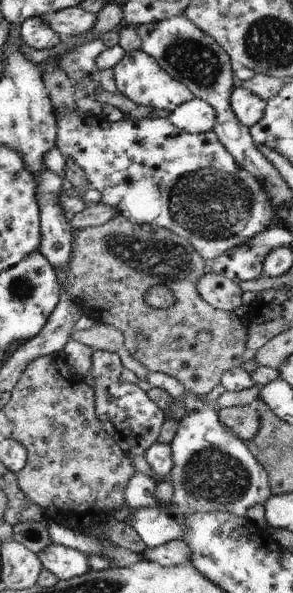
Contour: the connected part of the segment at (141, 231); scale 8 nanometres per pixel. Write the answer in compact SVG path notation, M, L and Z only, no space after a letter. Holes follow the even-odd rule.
M121 214L97 227L86 227L74 232L70 260L66 265L63 288L73 298L82 314L97 323L113 326L121 331L125 350L148 372L173 378L195 397L204 397L220 384L225 371L241 366L245 352L246 328L244 320L228 311L216 311L197 293L197 282L204 276L207 262L194 250L189 240L176 236L161 226L134 224ZM162 285L174 296L174 303L165 309L155 309L145 303L149 288Z

